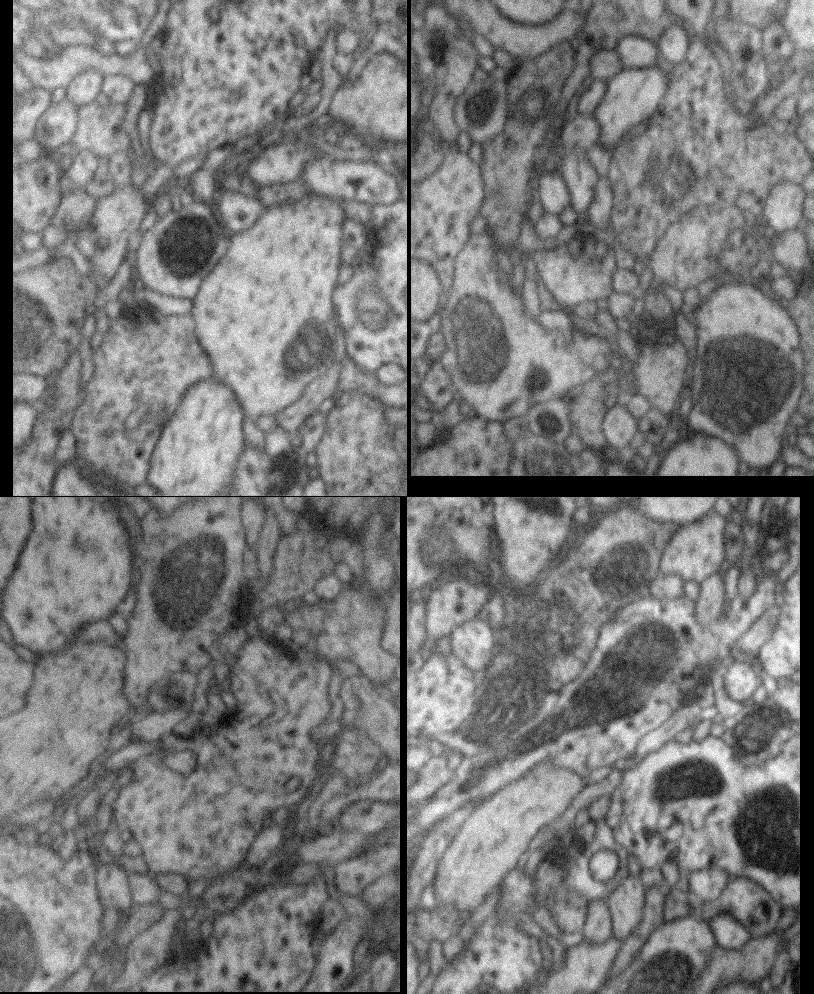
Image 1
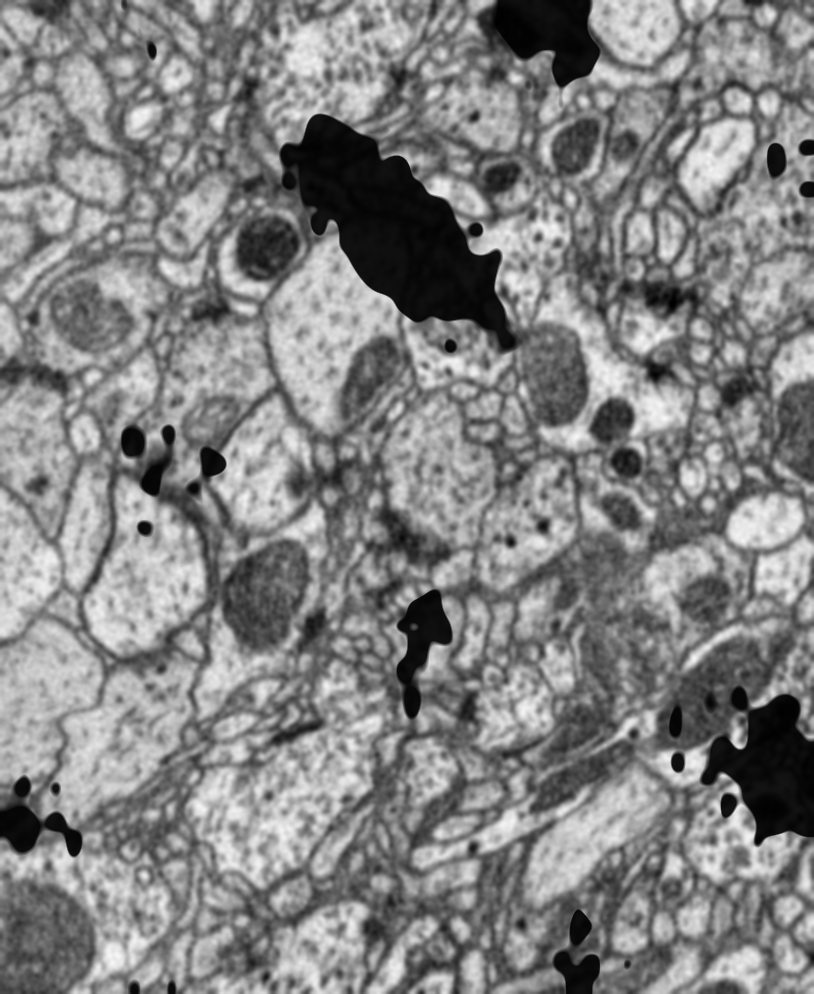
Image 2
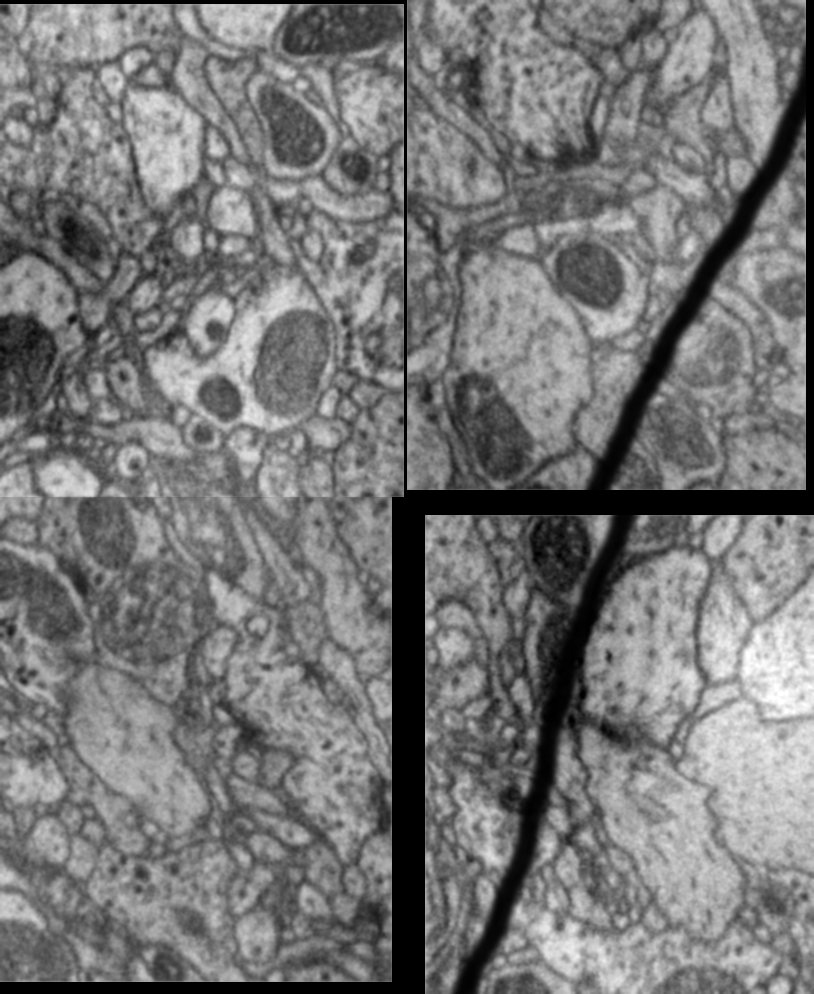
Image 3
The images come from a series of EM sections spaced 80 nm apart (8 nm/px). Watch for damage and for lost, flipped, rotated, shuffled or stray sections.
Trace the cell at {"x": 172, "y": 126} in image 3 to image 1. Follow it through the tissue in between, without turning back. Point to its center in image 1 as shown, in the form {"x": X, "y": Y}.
{"x": 631, "y": 96}

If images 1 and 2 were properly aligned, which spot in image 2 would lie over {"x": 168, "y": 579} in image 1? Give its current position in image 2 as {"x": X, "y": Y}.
{"x": 247, "y": 582}

